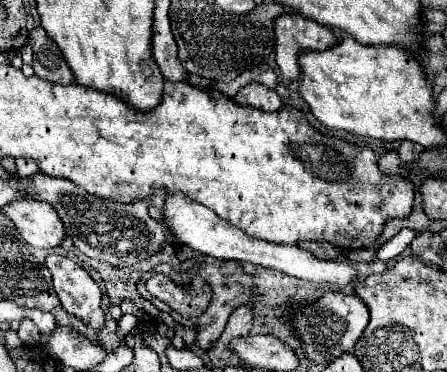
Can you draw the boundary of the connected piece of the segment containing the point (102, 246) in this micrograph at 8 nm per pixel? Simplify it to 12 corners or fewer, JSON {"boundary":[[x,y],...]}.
{"boundary":[[40,172],[40,196],[88,258],[130,268],[174,244],[148,202]]}

